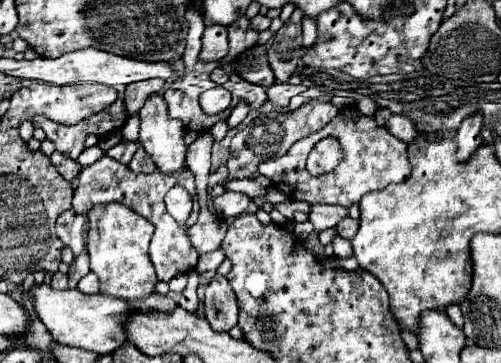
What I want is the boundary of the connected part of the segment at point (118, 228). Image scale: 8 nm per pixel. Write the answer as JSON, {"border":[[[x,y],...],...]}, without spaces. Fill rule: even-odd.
{"border":[[[104,204],[90,212],[88,230],[88,252],[90,270],[100,280],[100,294],[120,298],[124,302],[134,302],[148,298],[158,282],[154,264],[148,256],[148,244],[154,234],[154,224],[126,208],[124,204]]]}

